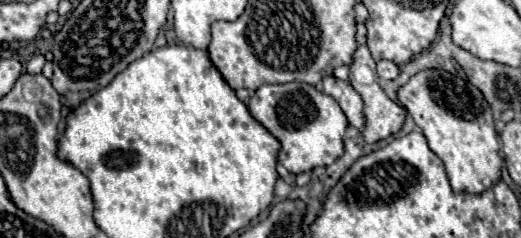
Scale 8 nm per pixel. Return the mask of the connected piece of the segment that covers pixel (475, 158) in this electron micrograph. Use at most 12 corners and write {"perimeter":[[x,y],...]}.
{"perimeter":[[446,70],[396,96],[454,192],[500,180],[500,140],[476,86]]}

